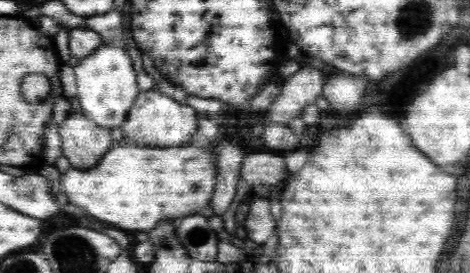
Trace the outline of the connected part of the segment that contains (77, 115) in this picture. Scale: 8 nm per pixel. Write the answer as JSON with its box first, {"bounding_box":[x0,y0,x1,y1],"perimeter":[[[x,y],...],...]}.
{"bounding_box":[59,109,115,170],"perimeter":[[[71,109],[59,133],[63,156],[80,170],[97,165],[115,142],[110,129],[91,121],[83,110]]]}

